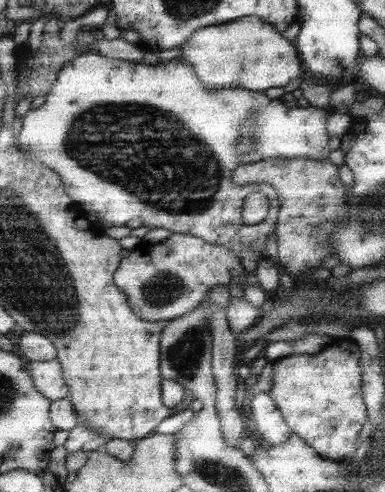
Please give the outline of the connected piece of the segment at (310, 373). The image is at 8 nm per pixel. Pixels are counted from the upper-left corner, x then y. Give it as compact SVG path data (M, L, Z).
M336 339L316 355L290 355L272 361L270 387L268 405L280 413L292 435L298 435L326 461L348 463L354 457L356 433L368 419L360 389L360 349L354 341Z

